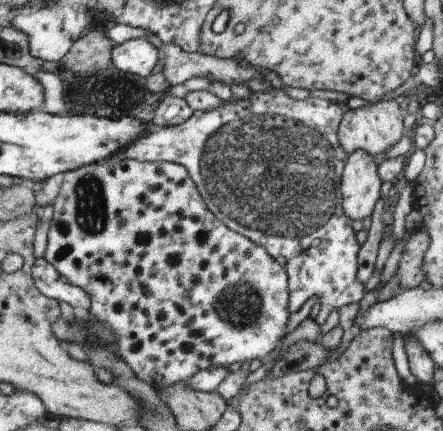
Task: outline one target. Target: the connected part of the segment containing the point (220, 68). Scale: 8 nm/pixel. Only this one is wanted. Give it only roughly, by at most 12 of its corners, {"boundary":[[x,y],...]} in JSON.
{"boundary":[[166,45],[160,57],[172,87],[192,77],[248,85],[256,69]]}

